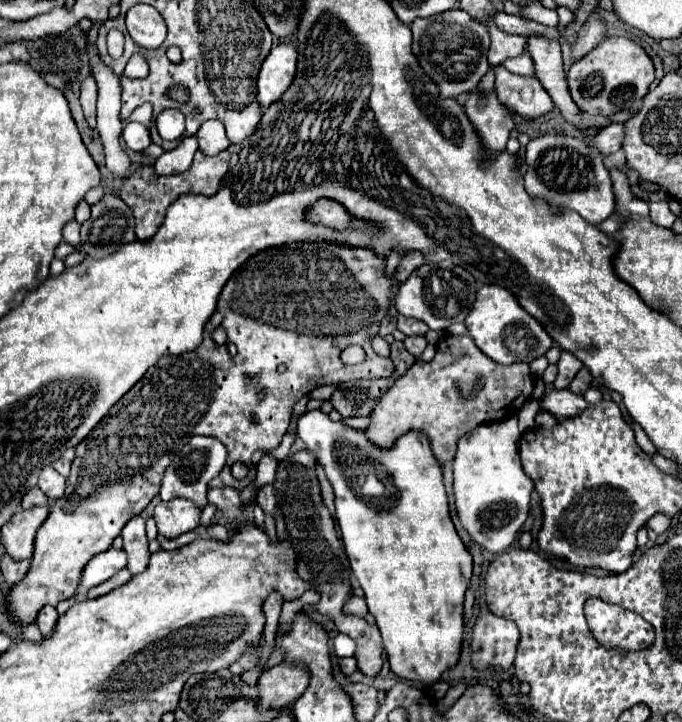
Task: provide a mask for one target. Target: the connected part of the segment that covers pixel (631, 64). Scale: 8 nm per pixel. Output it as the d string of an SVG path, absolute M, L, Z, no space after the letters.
M606 37L586 57L576 61L568 71L568 85L574 103L590 113L610 117L624 109L630 109L636 97L644 97L654 81L654 65L646 51L630 39Z

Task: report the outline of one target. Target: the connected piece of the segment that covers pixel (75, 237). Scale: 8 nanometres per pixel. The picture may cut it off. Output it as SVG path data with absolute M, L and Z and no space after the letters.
M76 221L66 223L66 227L64 227L64 241L70 241L74 247L80 243L80 225Z

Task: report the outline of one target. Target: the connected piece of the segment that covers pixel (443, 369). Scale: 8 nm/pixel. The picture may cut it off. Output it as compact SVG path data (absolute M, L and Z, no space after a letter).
M446 335L440 339L436 357L430 363L416 361L406 375L396 379L394 387L386 391L370 413L370 425L364 429L364 435L366 439L372 439L376 447L394 447L398 437L406 431L422 431L428 435L434 457L444 467L454 459L456 439L480 423L518 413L530 399L534 381L528 363L500 365L486 357L470 335Z

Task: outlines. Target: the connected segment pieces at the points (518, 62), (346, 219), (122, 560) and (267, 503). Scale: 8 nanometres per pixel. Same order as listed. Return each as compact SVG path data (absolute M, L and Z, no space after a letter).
M518 55L514 59L506 59L506 63L502 63L510 73L516 75L534 75L534 63L530 55Z
M322 199L318 203L314 203L308 211L308 219L310 221L318 221L318 223L326 223L326 227L332 229L346 229L346 227L354 227L350 215L346 213L346 209L340 207L340 203L334 203L330 199Z
M108 549L104 553L98 553L90 559L90 563L84 567L80 587L92 589L106 579L110 579L114 573L126 567L126 553L122 549Z
M264 485L258 495L256 495L256 503L266 511L266 513L272 513L276 511L276 497L274 497L274 487L272 485Z

